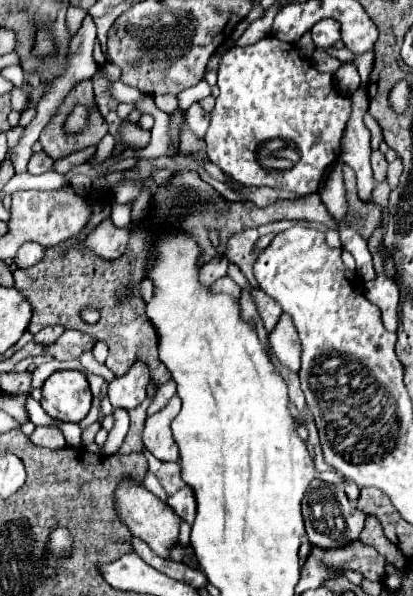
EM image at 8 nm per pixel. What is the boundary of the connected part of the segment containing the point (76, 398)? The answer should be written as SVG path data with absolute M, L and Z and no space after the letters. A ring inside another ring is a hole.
M55 371L43 383L41 407L55 419L79 423L91 409L91 391L81 371Z

